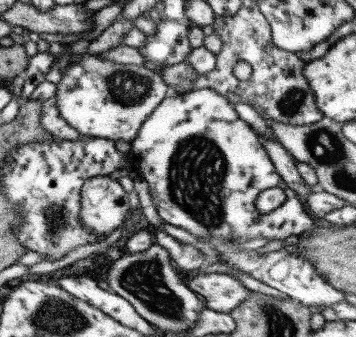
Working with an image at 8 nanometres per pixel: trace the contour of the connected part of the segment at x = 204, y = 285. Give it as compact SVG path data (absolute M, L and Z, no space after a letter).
M200 271L186 282L186 287L199 297L200 302L209 310L221 313L229 313L233 308L237 308L241 302L249 298L250 291L247 290L235 277L225 273L205 273Z

